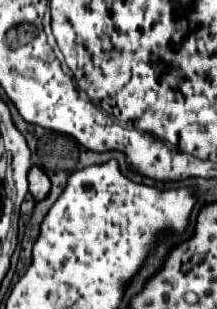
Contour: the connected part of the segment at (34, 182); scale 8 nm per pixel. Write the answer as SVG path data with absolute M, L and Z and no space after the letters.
M31 166L29 170L29 192L33 194L35 200L41 200L49 194L49 188L51 188L51 182L47 178L47 174L39 168L39 166Z

